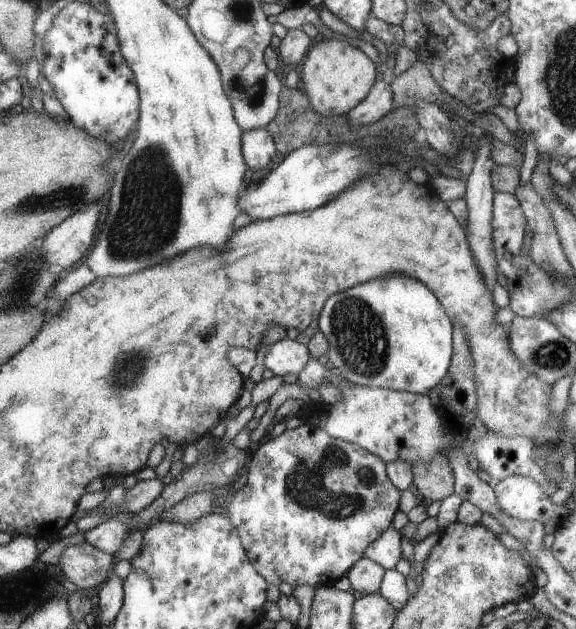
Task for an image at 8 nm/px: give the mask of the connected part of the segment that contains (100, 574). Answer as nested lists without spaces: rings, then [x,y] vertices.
[[[85,543],[62,550],[59,565],[79,589],[97,590],[111,575],[115,556]]]

